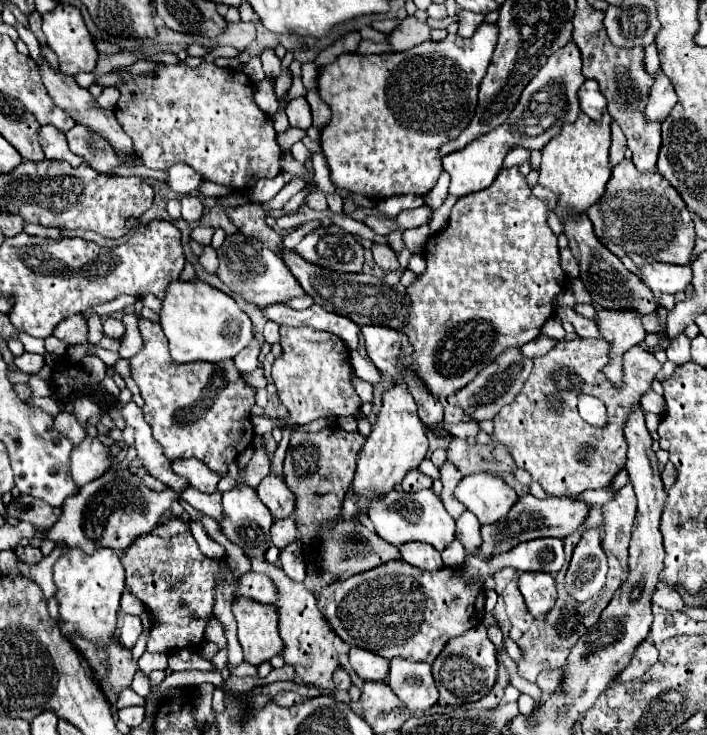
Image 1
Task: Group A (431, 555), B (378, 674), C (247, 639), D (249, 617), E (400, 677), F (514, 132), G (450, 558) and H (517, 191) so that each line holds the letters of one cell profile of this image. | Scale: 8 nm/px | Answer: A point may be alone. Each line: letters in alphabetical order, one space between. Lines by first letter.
A
B
C D
E
F
G
H

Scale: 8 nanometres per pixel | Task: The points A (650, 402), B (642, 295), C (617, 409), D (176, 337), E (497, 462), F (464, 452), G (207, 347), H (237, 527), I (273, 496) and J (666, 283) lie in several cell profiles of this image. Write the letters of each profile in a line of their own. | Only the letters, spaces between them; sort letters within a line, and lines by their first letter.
A
B
C
D G
E F
H
I
J

